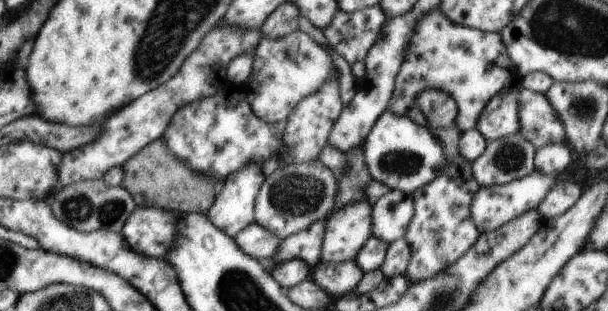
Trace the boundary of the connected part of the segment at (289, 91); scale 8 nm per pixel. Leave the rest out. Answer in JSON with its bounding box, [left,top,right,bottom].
[246,30,337,126]

